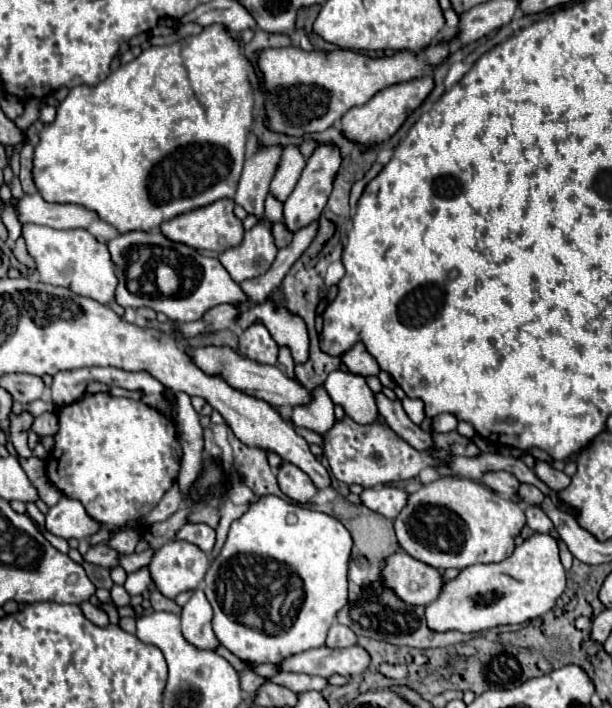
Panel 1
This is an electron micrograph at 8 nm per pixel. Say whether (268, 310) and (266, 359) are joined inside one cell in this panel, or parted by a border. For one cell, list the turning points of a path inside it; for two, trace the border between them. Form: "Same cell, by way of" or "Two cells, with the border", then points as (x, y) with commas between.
Two cells, with the border (239, 331), (248, 329), (252, 324), (264, 325), (269, 330), (273, 341), (280, 347)

